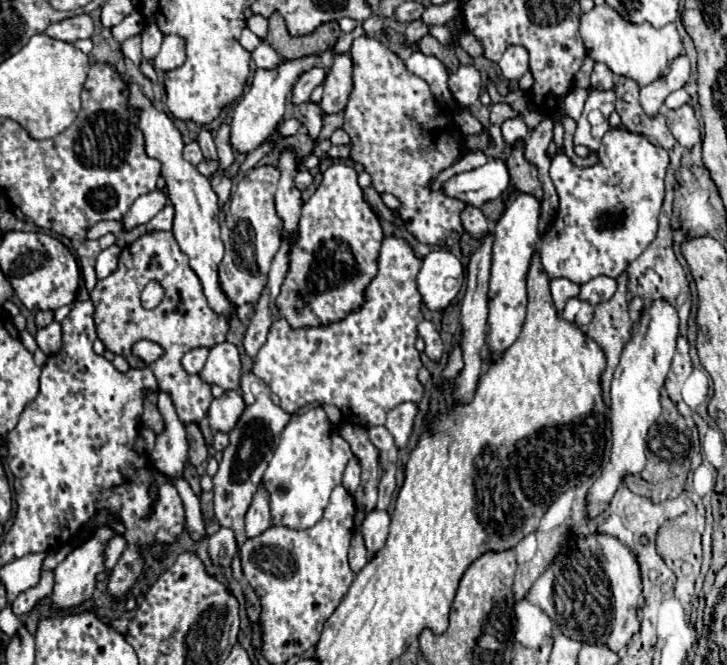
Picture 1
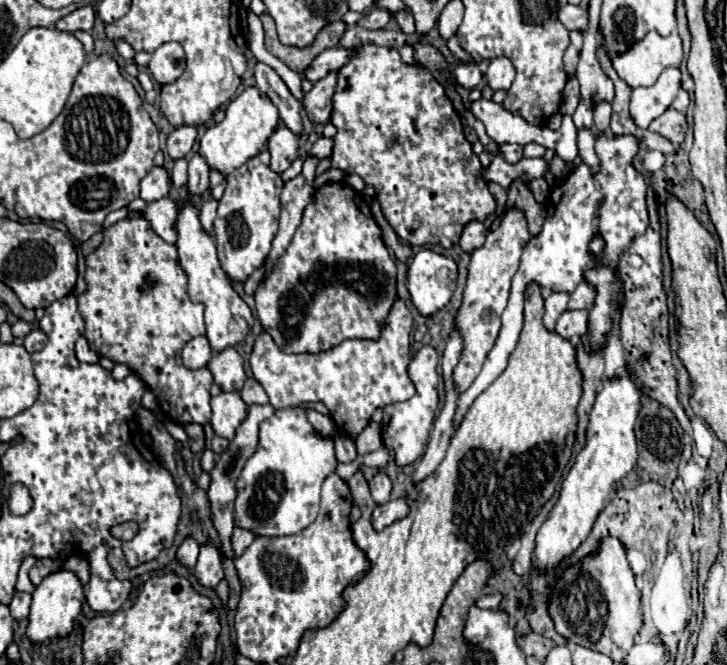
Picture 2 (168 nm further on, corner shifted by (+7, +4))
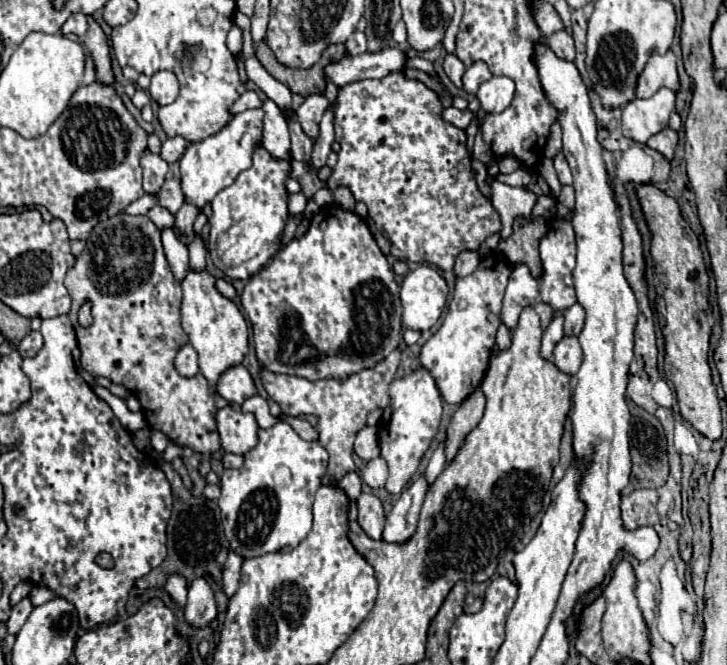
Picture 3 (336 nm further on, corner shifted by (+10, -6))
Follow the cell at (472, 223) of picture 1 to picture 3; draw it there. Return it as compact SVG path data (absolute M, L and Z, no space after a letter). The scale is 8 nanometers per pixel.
M463 250L457 260L455 260L455 274L457 276L465 276L465 274L471 274L477 264L479 264L479 252L477 250Z

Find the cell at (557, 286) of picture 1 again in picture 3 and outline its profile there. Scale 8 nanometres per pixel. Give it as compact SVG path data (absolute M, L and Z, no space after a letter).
M555 310L553 312L553 320L549 322L549 326L543 332L543 342L541 342L541 356L543 358L551 358L555 344L563 338L563 312Z

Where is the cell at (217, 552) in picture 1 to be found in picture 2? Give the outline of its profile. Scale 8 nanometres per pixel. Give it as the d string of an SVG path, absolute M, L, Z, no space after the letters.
M212 544L200 546L198 564L194 568L196 580L206 588L216 588L218 582L224 578L224 570L220 564L220 550Z

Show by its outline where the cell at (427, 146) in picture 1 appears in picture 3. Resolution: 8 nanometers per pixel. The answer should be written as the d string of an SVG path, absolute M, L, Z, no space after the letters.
M397 70L381 80L345 84L337 90L333 126L335 140L341 150L327 186L347 186L355 200L367 204L377 230L393 244L391 254L395 258L417 264L435 264L441 270L451 270L461 250L477 250L487 236L499 232L499 212L477 188L471 170L471 152L465 148L465 132L443 118L443 104L439 96L423 82L409 80Z

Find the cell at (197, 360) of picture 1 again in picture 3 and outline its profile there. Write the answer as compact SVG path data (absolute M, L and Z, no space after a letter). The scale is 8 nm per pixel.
M185 344L175 356L175 368L185 378L191 378L191 376L195 376L199 372L199 364L197 362L199 362L197 360L197 352L195 352L195 348L191 344Z

